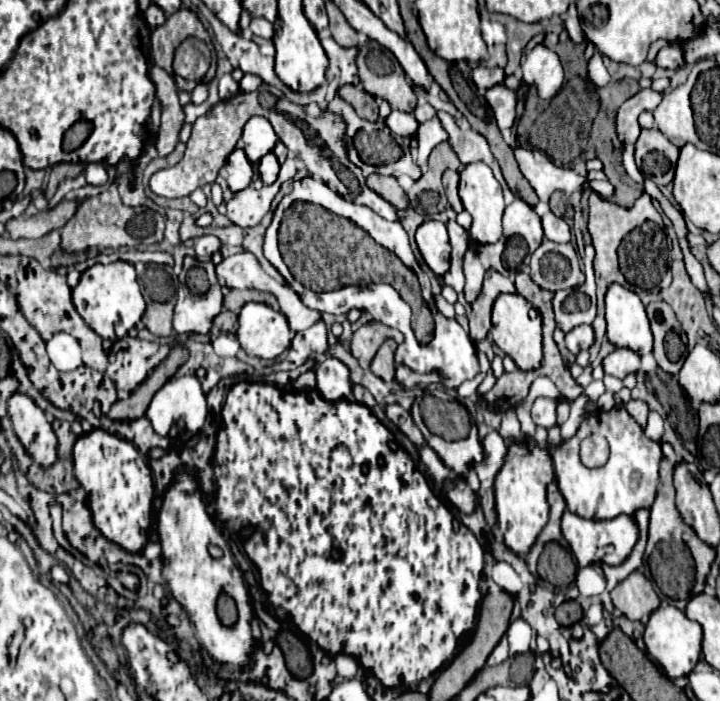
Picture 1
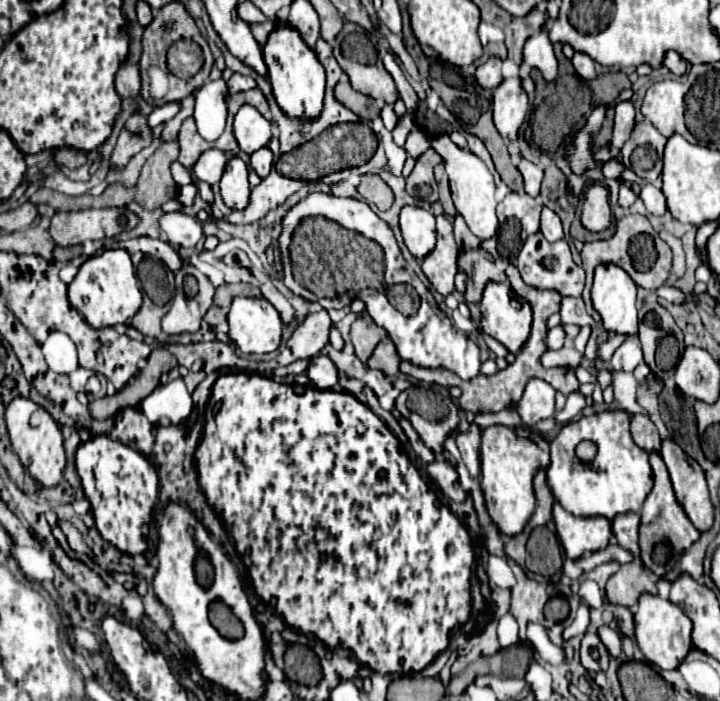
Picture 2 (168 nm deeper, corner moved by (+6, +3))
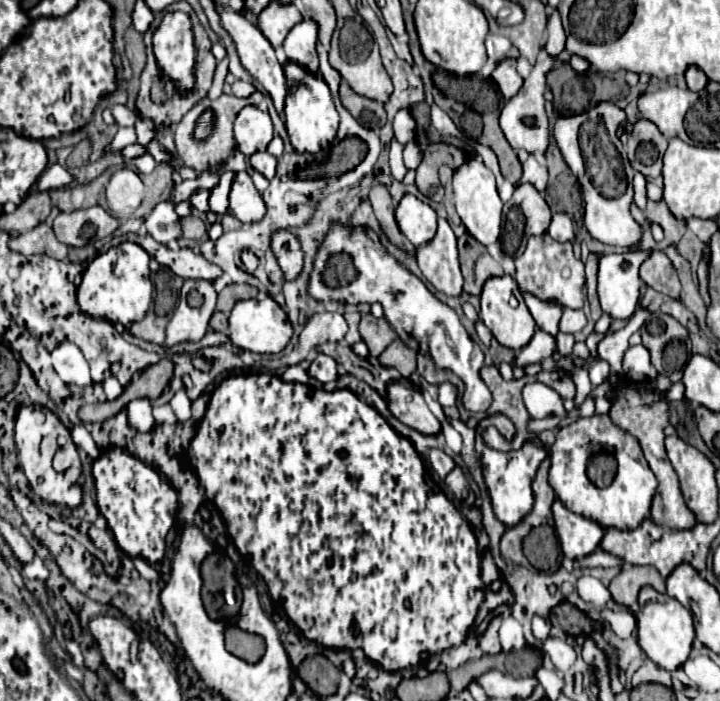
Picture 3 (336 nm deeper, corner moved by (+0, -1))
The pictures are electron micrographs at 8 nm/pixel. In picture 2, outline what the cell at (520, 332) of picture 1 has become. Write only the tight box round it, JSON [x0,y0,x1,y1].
[479,282,531,354]

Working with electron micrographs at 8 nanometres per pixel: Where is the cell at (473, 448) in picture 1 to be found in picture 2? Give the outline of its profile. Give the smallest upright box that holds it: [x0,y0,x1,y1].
[409,404,459,454]

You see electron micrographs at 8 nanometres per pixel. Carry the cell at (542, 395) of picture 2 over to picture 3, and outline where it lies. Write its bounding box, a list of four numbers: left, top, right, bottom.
[523,382,565,418]

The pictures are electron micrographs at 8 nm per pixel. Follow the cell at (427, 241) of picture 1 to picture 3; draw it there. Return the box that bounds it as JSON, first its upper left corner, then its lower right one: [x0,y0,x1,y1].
[395,194,437,248]

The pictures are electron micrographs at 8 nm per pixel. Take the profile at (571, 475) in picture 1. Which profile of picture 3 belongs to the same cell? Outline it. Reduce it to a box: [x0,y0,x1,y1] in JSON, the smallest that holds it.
[549,414,657,530]

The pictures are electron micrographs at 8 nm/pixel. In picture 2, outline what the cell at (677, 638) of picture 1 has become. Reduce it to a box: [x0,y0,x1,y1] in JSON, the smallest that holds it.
[635,592,691,670]

